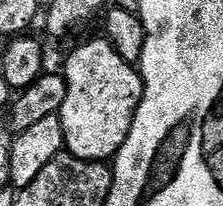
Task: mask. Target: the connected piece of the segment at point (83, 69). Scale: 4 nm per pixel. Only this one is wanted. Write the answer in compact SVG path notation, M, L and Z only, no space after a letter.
M99 38L77 47L61 67L61 73L67 80L65 104L58 113L63 125L63 144L66 153L86 162L107 162L114 159L129 136L135 113L143 99L143 75L132 63L121 60L110 42Z

